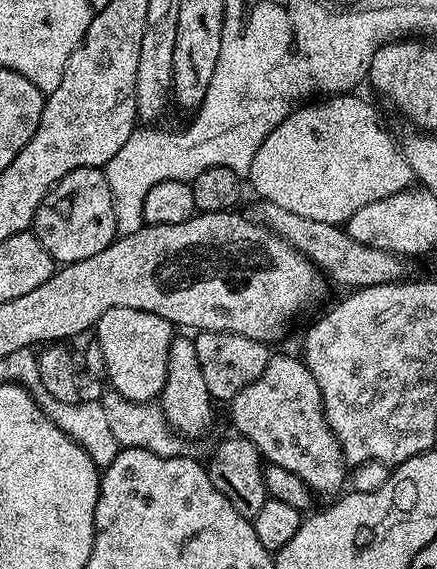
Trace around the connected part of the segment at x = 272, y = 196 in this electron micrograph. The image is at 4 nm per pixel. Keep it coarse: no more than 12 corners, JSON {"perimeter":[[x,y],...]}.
{"perimeter":[[359,94],[290,112],[249,184],[343,226],[413,177]]}

